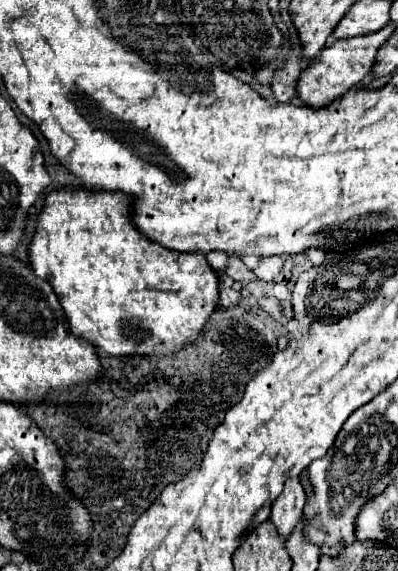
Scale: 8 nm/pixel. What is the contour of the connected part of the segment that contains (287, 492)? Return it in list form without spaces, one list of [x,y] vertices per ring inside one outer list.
[[[287,480],[279,500],[275,500],[271,508],[271,518],[269,522],[277,528],[277,534],[287,540],[295,526],[299,524],[303,516],[303,504],[305,504],[305,490],[299,480]]]

